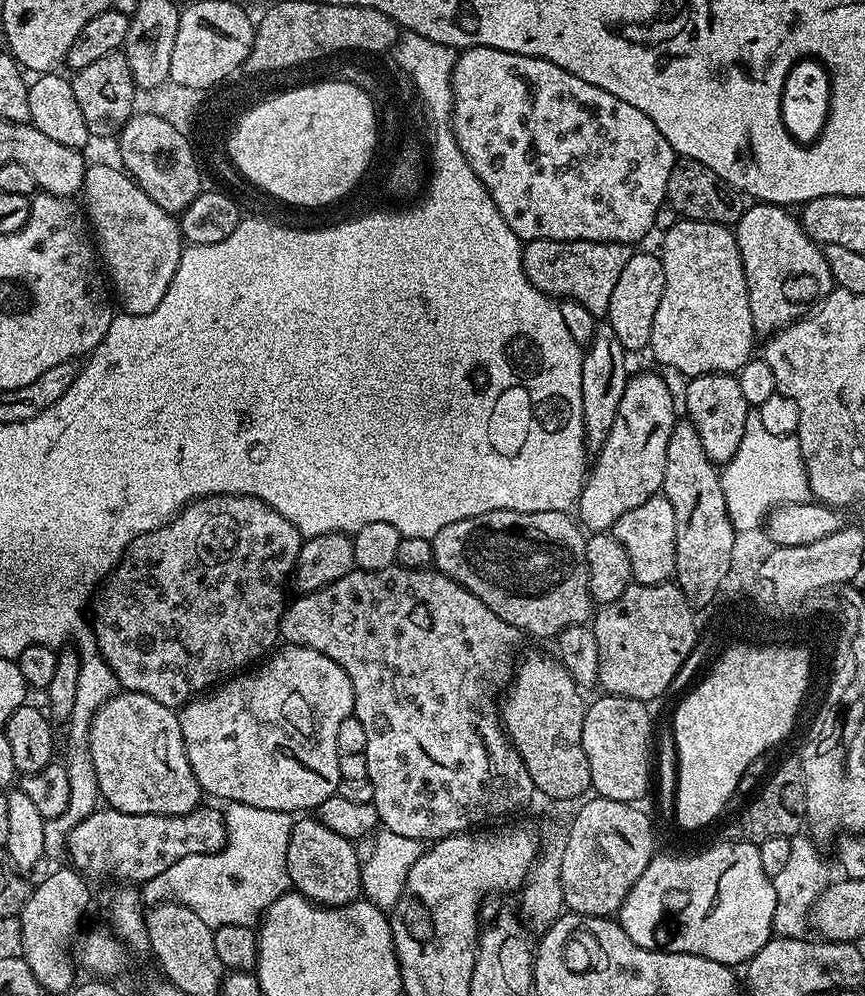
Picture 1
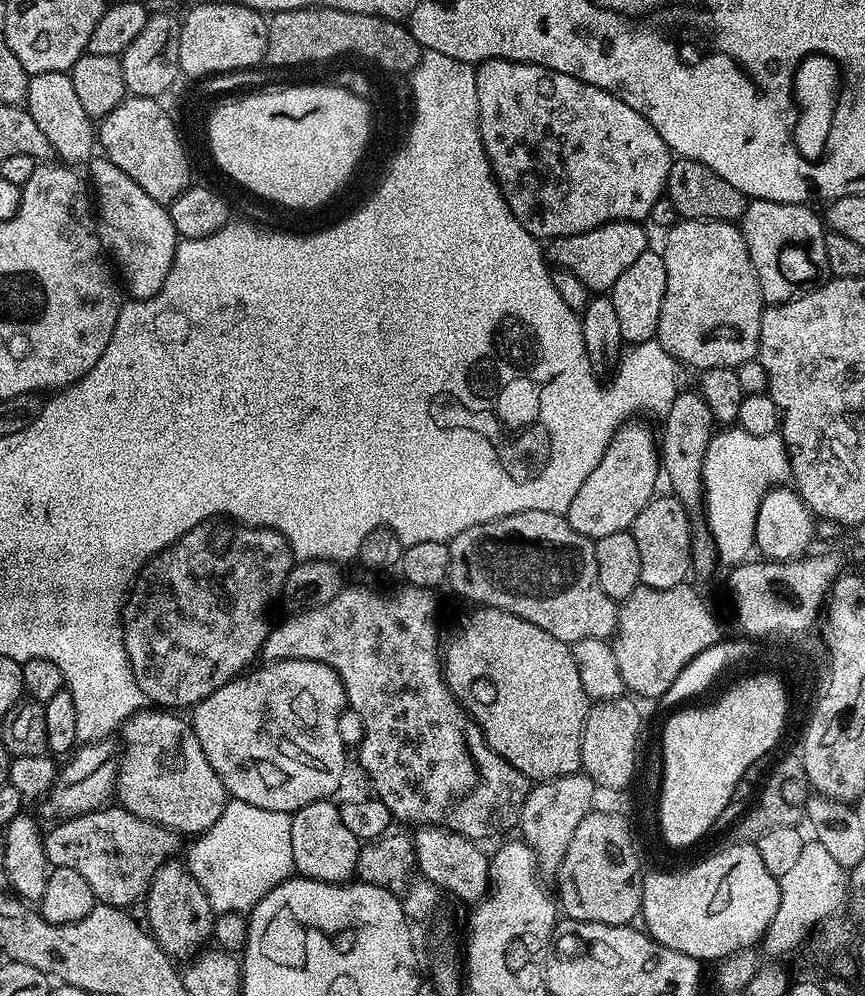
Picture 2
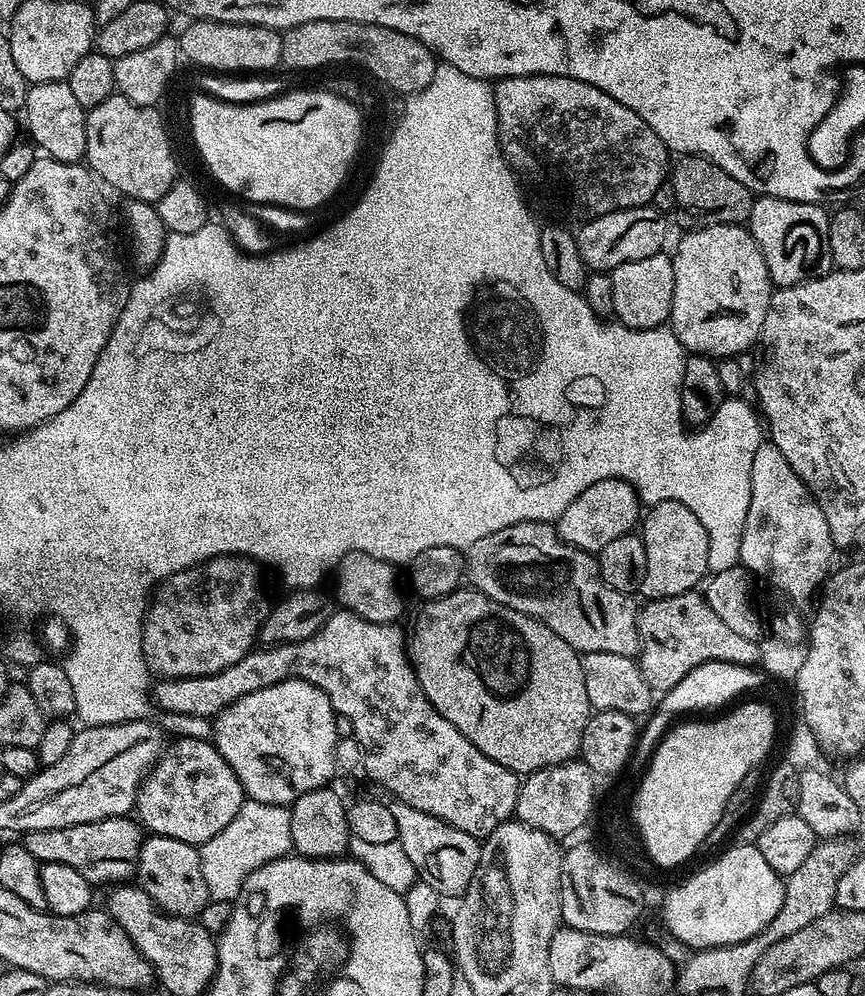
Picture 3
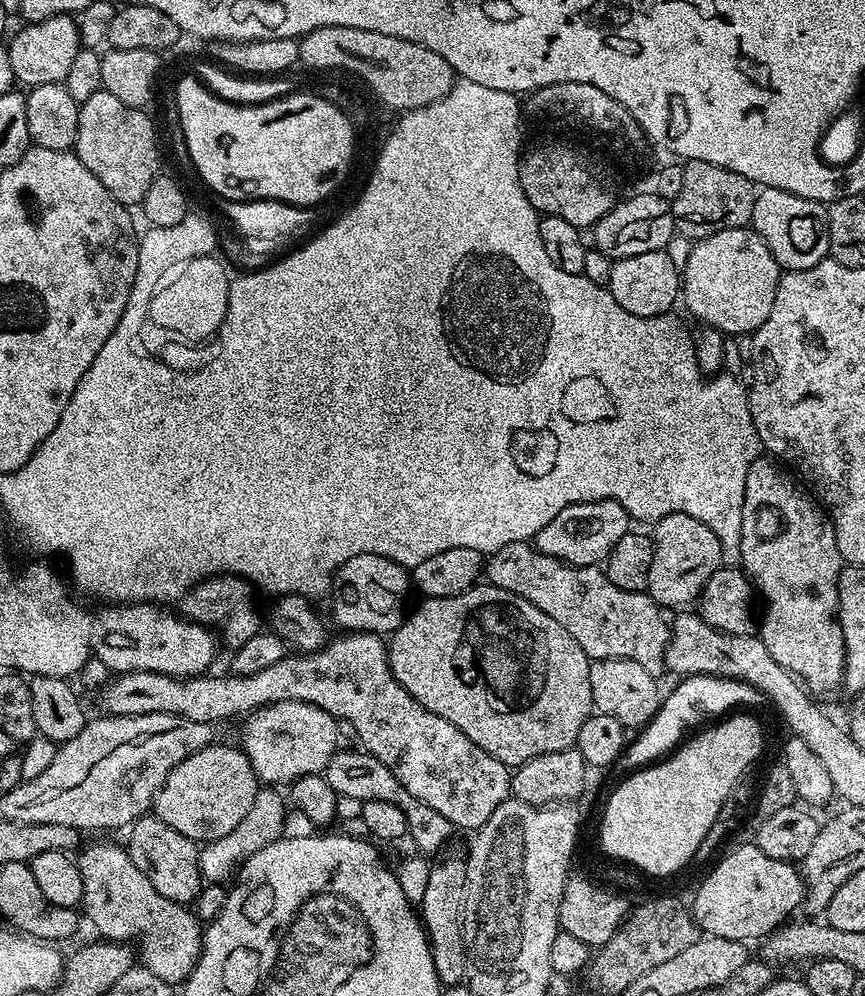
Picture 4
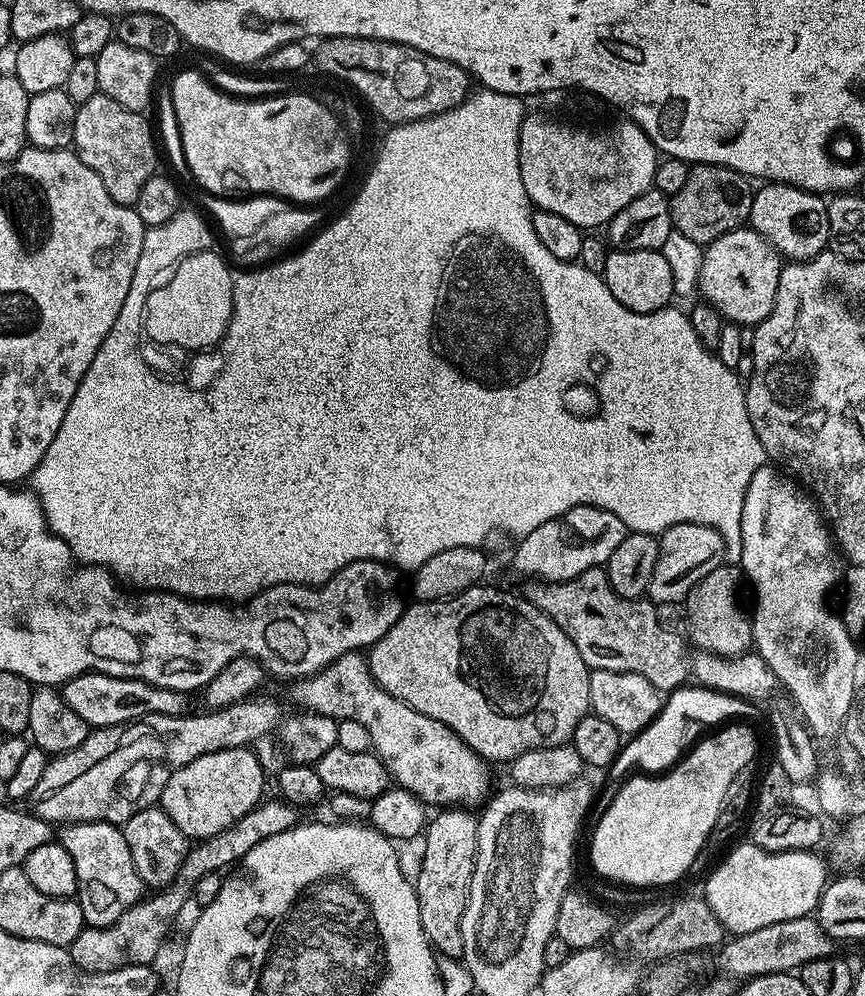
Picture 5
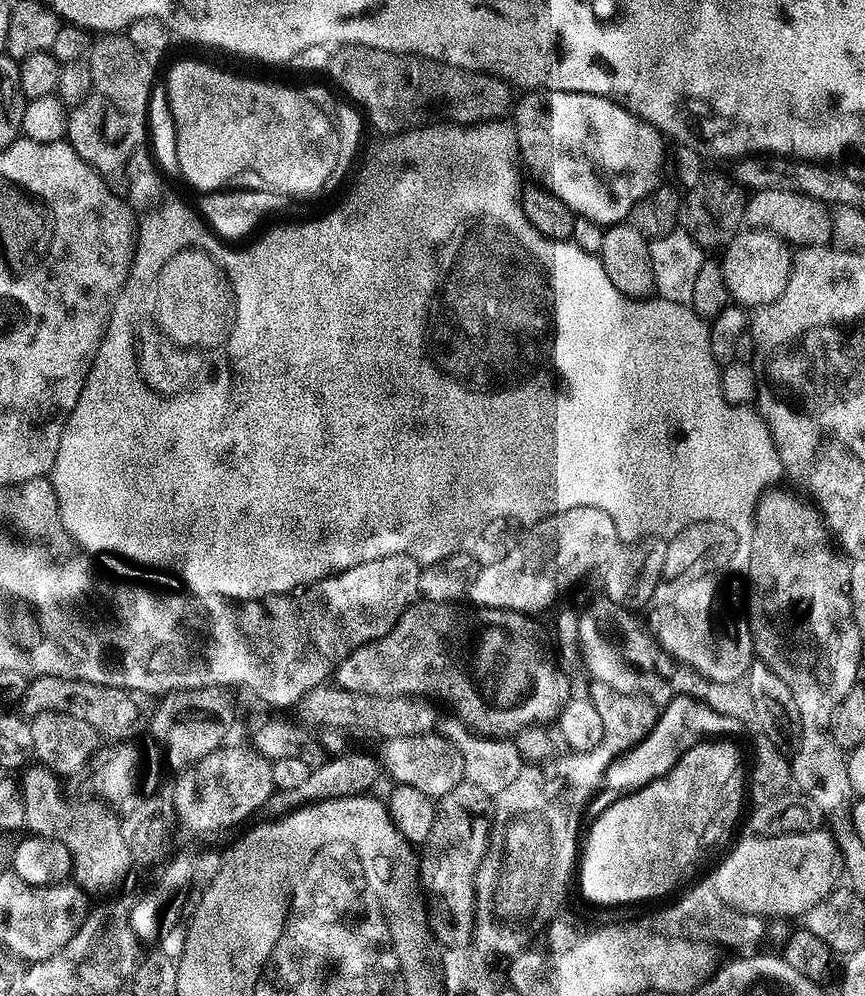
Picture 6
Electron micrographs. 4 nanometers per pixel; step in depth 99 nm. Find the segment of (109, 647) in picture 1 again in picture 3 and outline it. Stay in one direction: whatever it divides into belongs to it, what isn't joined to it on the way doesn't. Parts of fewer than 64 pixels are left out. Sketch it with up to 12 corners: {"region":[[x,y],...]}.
{"region":[[215,556],[164,581],[140,637],[160,680],[252,651],[261,565]]}

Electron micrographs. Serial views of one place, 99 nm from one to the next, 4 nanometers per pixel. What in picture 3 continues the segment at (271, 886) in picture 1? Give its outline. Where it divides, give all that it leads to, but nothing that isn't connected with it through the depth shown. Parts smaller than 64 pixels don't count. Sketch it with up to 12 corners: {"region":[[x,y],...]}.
{"region":[[246,800],[199,847],[211,901],[291,851],[285,805]]}

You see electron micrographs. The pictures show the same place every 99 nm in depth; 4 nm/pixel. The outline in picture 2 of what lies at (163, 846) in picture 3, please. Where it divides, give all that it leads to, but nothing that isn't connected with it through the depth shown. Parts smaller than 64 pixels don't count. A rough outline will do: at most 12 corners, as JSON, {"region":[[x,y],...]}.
{"region":[[179,859],[154,874],[146,927],[166,955],[188,958],[214,911]]}

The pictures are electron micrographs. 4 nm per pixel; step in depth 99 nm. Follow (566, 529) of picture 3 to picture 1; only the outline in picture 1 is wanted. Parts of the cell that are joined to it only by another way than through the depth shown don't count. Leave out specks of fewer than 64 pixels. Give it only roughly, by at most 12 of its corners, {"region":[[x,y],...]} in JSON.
{"region":[[635,373],[580,489],[578,520],[615,529],[663,489],[677,422],[667,382]]}

